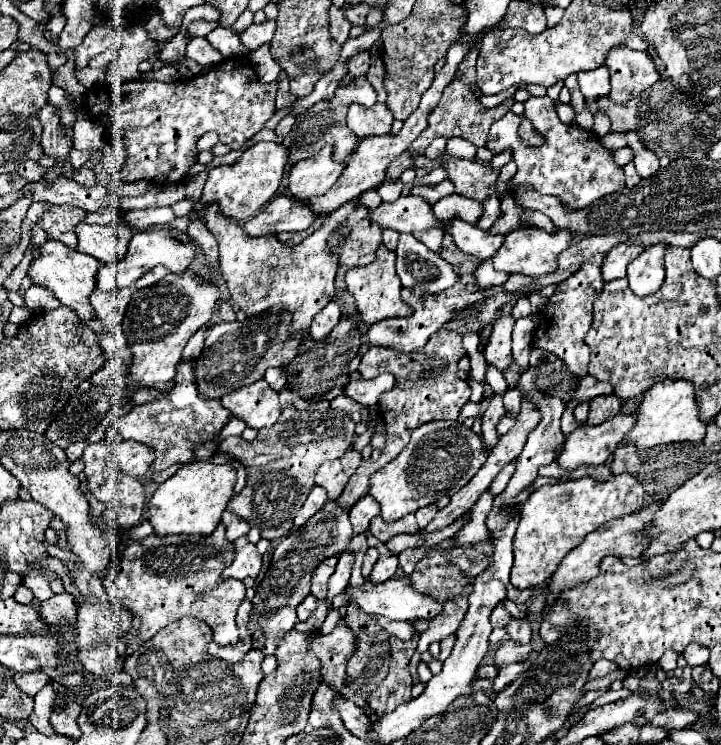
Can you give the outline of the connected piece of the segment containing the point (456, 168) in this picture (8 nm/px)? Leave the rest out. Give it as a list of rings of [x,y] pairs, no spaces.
[[[446,152],[440,156],[440,160],[444,162],[444,168],[456,186],[456,194],[478,202],[484,202],[492,194],[490,186],[496,184],[500,170],[494,170],[488,162],[460,160]]]

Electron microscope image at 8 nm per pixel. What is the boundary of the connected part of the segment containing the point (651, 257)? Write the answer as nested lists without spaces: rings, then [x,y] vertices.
[[[656,244],[628,264],[628,282],[636,296],[654,294],[664,284],[664,254],[666,246]]]

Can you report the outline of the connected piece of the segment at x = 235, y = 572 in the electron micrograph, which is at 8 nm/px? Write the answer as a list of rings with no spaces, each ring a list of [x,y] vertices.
[[[246,536],[236,540],[236,554],[234,562],[224,570],[224,578],[238,578],[244,580],[248,576],[256,578],[262,566],[262,556],[256,552],[256,544],[248,542]]]

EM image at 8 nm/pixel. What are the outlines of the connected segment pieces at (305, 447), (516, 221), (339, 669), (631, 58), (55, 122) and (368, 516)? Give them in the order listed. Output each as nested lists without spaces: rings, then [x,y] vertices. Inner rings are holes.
[[[288,404],[286,408],[282,408],[282,414],[278,418],[278,422],[272,426],[272,428],[262,428],[258,430],[258,436],[256,440],[252,442],[246,442],[242,440],[240,436],[228,436],[222,440],[220,448],[224,452],[230,452],[234,456],[238,456],[240,464],[246,466],[246,474],[248,474],[248,486],[228,502],[228,508],[238,514],[240,518],[248,520],[252,526],[258,524],[262,528],[262,536],[268,538],[268,540],[280,540],[284,538],[292,524],[294,524],[294,516],[296,512],[302,508],[304,500],[308,498],[308,492],[314,488],[314,474],[318,470],[320,464],[324,464],[326,460],[334,460],[334,458],[340,458],[354,442],[354,428],[356,428],[356,422],[340,412],[340,410],[306,410],[306,412],[300,412],[296,410],[292,404]]]
[[[510,194],[504,196],[504,198],[502,198],[502,216],[496,220],[496,224],[494,224],[490,230],[496,232],[496,234],[508,234],[508,232],[520,228],[520,224],[522,224],[520,214],[522,214],[524,210],[526,210],[526,208],[520,206]]]
[[[344,620],[336,626],[336,630],[328,636],[318,634],[310,646],[310,650],[322,662],[322,680],[332,686],[332,690],[340,692],[348,680],[346,662],[354,650],[354,636],[344,626]]]
[[[612,48],[608,52],[606,66],[610,70],[612,82],[610,100],[616,104],[640,96],[646,88],[662,80],[648,52],[636,52],[630,48]]]
[[[48,102],[38,112],[38,118],[40,118],[42,126],[44,126],[44,134],[42,134],[44,154],[52,156],[56,162],[64,162],[64,174],[62,176],[70,176],[70,170],[74,170],[70,166],[70,160],[68,160],[68,152],[72,150],[72,138],[64,134],[64,128],[60,124],[60,114]]]
[[[364,496],[362,500],[356,502],[356,506],[350,510],[350,522],[354,526],[354,534],[362,534],[368,532],[368,524],[374,516],[380,514],[380,506],[376,504],[376,500],[372,500],[372,496]]]

